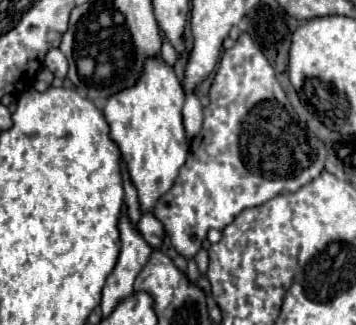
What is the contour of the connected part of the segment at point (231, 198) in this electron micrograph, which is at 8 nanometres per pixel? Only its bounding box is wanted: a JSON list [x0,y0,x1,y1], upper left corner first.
[153,32,327,260]

